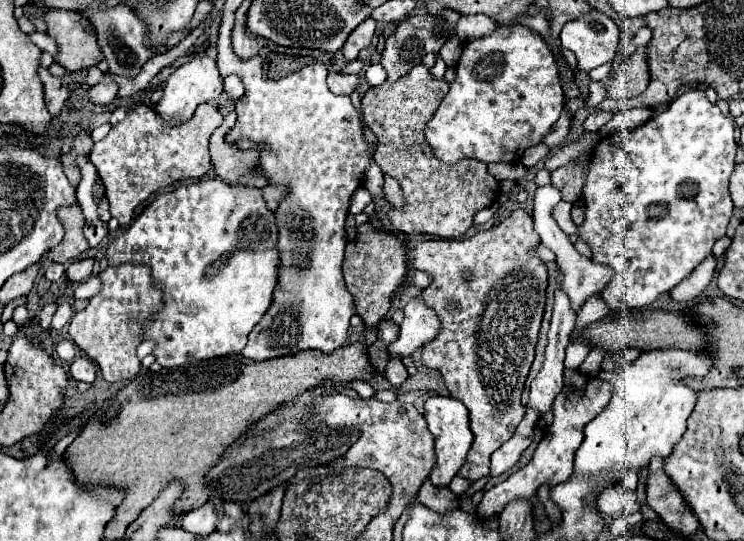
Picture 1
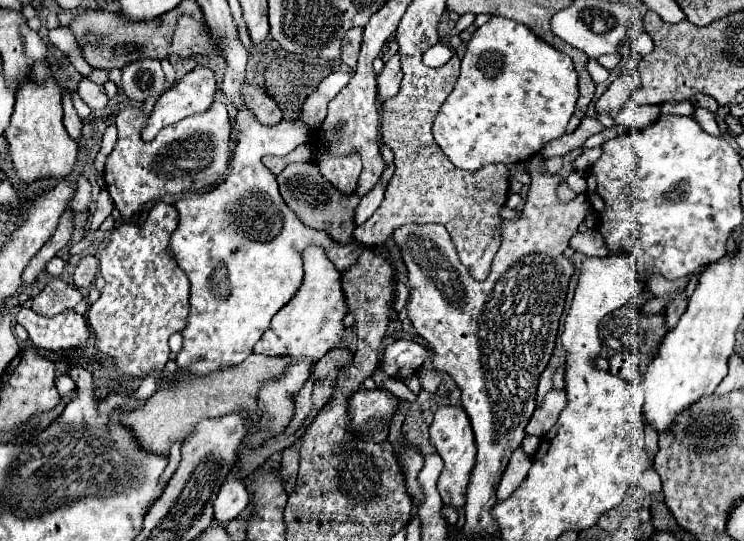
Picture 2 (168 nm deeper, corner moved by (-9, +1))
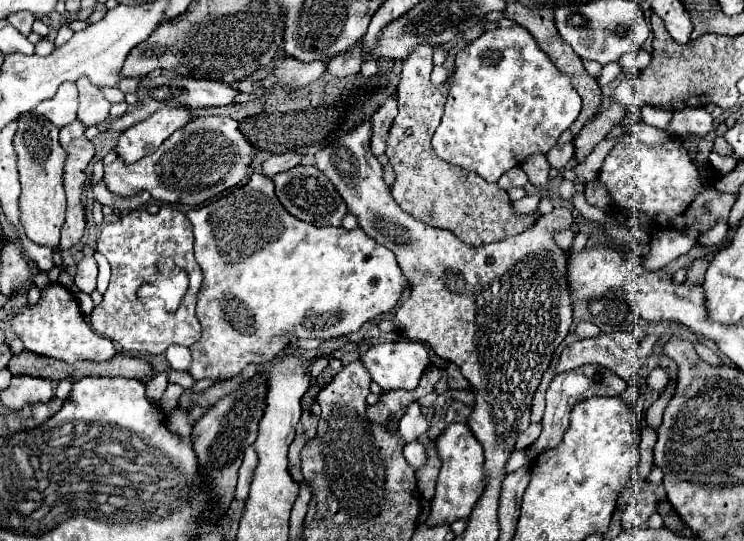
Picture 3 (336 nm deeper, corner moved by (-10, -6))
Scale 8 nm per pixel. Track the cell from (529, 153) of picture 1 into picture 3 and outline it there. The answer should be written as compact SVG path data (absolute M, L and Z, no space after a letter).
M570 141L570 143L564 143L564 145L554 145L554 147L546 153L546 159L548 159L550 167L554 167L554 169L564 169L564 167L570 163L572 155L574 155L574 143Z

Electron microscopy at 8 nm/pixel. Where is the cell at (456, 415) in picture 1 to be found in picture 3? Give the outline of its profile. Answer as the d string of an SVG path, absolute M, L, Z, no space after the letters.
M452 423L444 433L440 433L436 447L442 459L442 469L440 469L440 477L436 485L436 495L432 499L432 513L430 513L430 519L426 521L428 525L454 523L456 519L468 517L474 505L478 503L488 481L486 471L484 471L484 449L480 441L472 435L468 425Z

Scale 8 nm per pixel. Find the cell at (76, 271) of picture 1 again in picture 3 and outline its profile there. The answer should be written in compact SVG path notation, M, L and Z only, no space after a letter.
M84 255L78 263L76 263L76 285L80 291L84 293L92 293L96 289L96 275L98 275L98 265L96 259L92 255Z

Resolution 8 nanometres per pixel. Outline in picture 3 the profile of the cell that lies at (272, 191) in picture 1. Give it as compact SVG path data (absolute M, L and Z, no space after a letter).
M298 165L296 169L278 173L272 181L274 181L280 203L284 205L284 209L290 215L294 215L306 223L312 223L316 227L326 227L326 225L340 227L342 225L342 217L348 213L348 209L346 209L342 197L338 195L336 187L332 185L332 181L324 173L320 173L314 165Z

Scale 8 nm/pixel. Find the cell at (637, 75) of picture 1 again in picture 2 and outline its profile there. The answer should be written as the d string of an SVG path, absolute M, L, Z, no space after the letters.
M627 72L619 78L615 78L609 88L605 90L605 94L597 100L595 108L605 110L605 112L617 112L623 108L623 104L639 90L639 72Z

